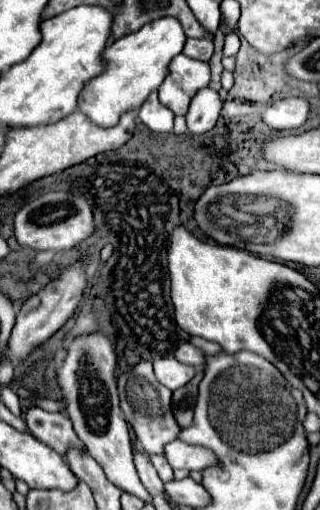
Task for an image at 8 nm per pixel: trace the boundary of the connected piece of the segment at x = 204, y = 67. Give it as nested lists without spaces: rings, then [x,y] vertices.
[[[180,53],[171,61],[167,77],[159,87],[159,101],[175,115],[187,115],[191,99],[199,89],[207,87],[209,81],[211,73],[207,63],[199,63]]]

